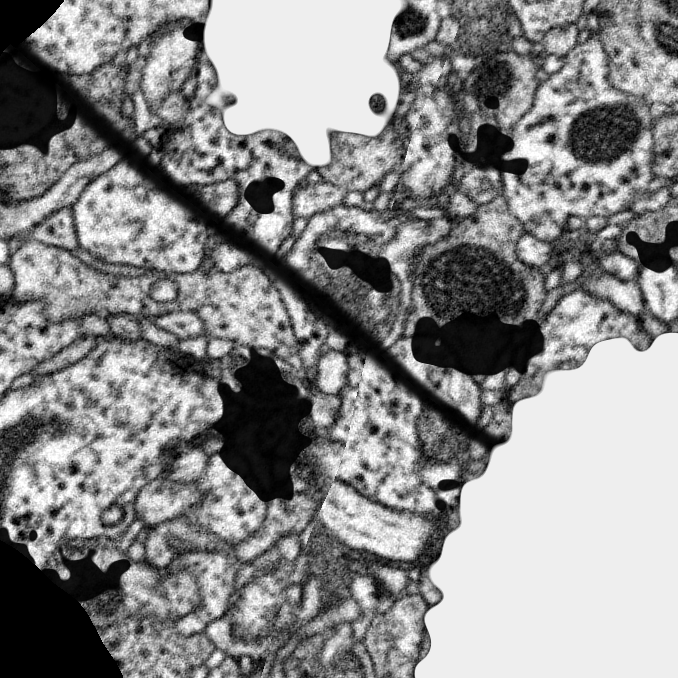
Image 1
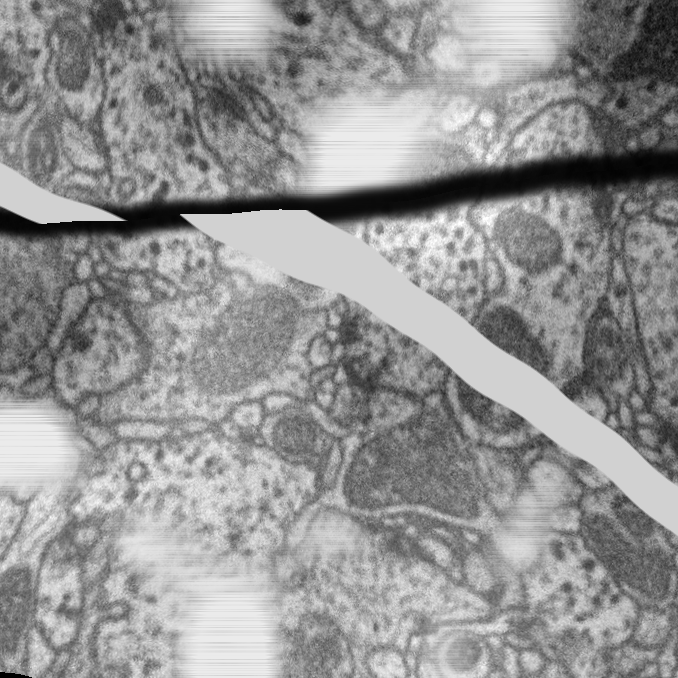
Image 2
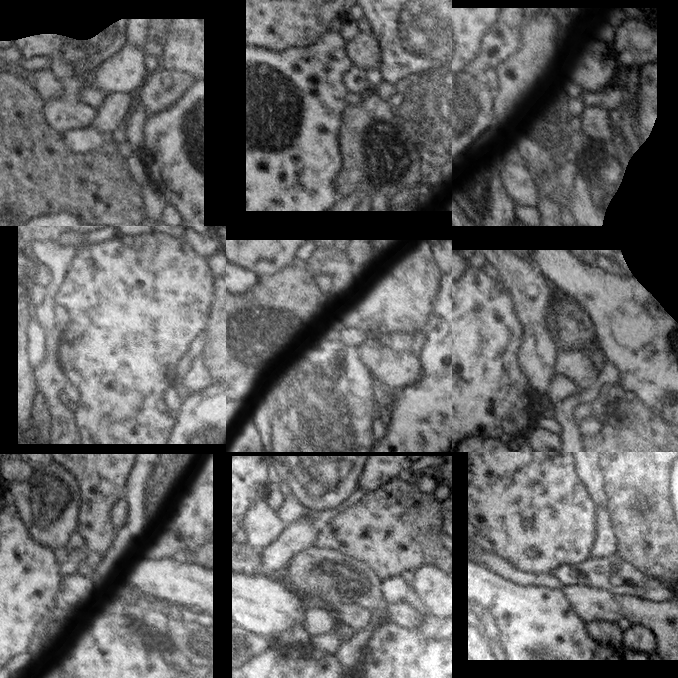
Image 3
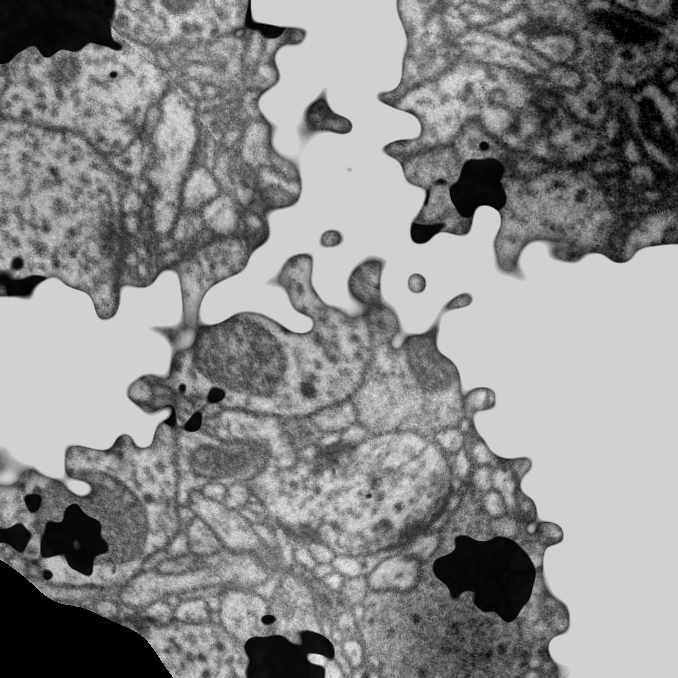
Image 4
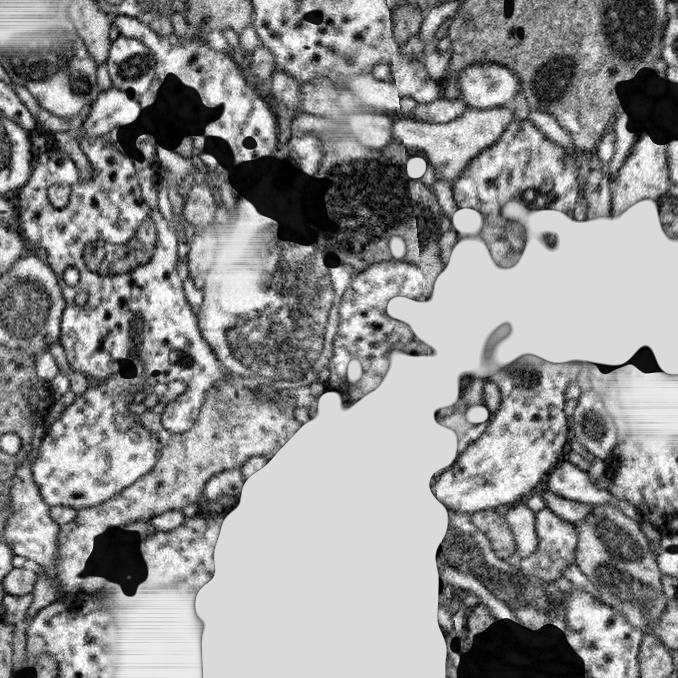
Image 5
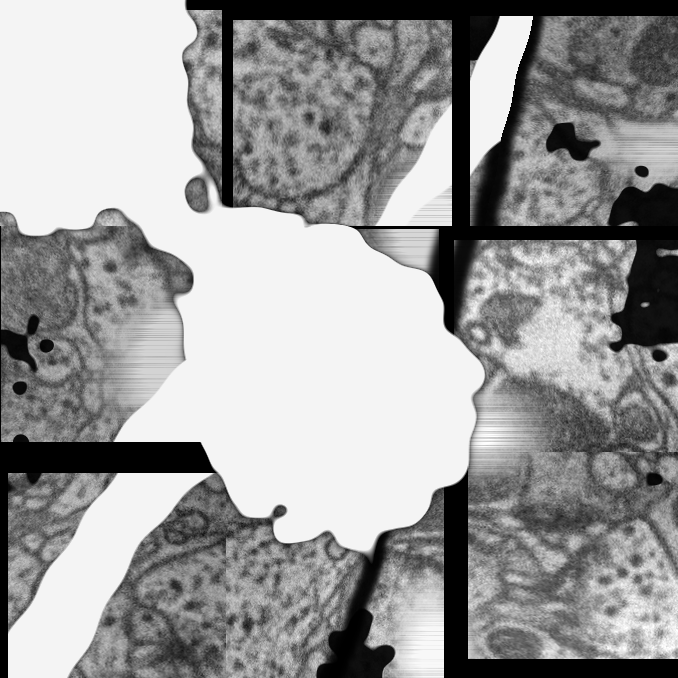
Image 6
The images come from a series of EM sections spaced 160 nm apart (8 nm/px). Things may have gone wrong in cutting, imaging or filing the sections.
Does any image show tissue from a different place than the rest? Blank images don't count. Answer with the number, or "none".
none

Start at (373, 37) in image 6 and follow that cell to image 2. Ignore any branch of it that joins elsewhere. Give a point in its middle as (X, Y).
(448, 53)

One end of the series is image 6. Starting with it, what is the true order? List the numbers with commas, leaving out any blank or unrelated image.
6, 2, 5, 1, 3, 4

